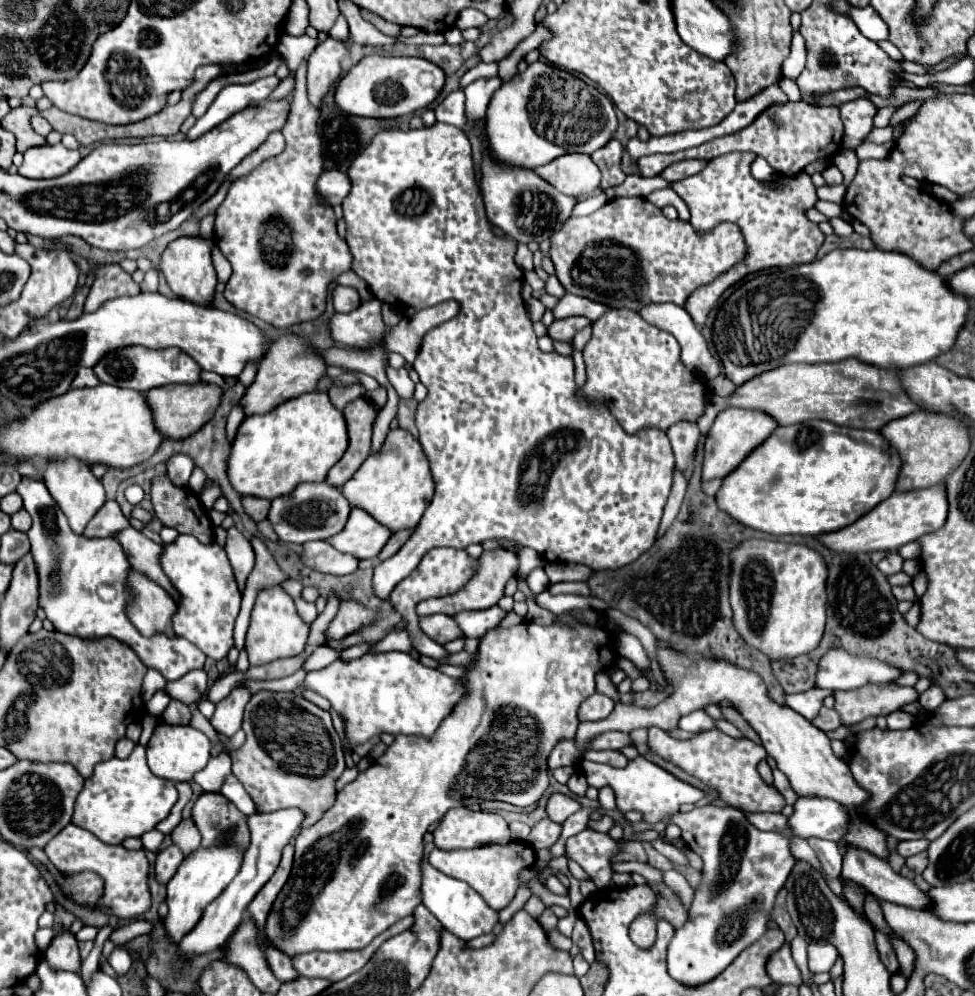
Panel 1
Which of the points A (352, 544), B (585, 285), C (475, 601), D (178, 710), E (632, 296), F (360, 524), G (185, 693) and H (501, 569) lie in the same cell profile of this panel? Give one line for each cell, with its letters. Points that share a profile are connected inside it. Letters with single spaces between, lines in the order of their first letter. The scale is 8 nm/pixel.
A F
B E
C H
D
G

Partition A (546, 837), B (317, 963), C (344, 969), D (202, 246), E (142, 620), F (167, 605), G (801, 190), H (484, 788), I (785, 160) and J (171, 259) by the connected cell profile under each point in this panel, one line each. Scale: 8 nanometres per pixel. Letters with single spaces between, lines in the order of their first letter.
A
B C
D J
E F
G
H
I

